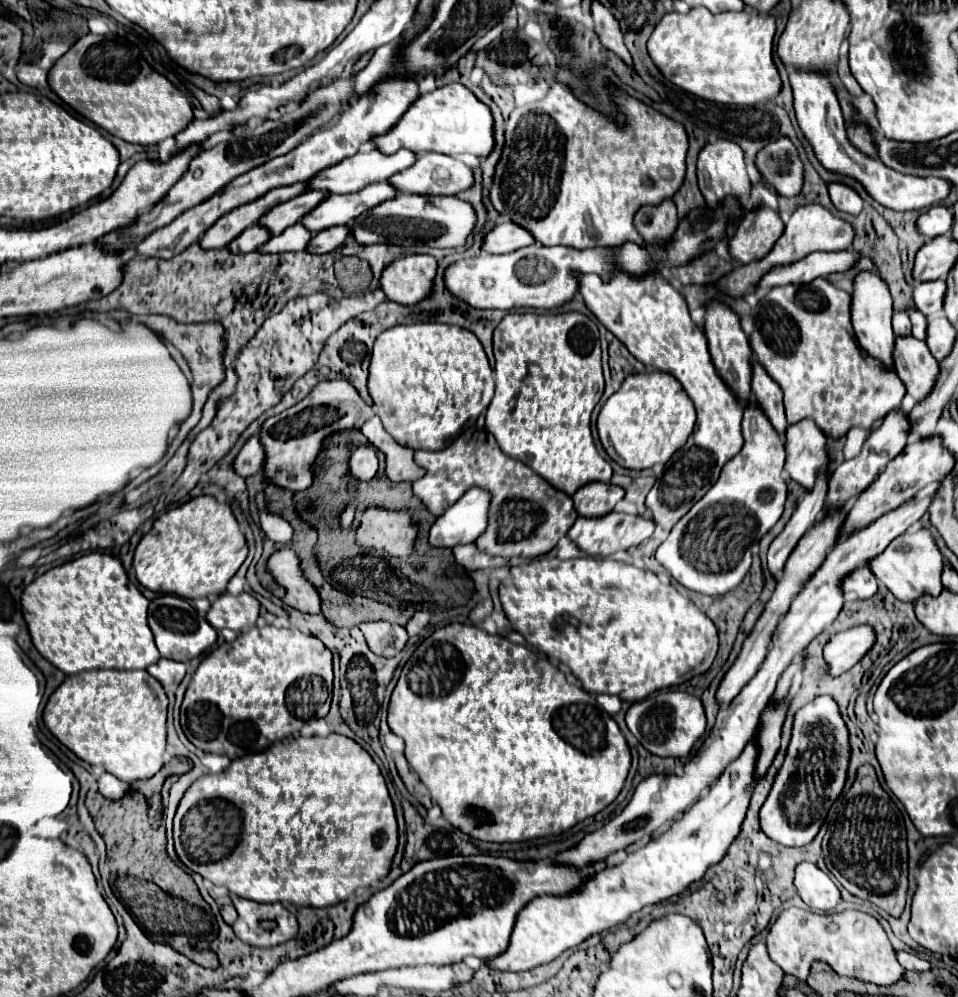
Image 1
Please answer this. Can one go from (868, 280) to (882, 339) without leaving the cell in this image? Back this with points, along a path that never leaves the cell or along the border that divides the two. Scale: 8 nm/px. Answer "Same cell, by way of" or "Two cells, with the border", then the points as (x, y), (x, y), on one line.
Same cell, by way of (873, 310)

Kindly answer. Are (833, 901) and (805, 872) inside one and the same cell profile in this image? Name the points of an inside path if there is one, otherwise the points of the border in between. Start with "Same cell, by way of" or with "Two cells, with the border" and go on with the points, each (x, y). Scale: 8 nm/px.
Same cell, by way of (833, 891)

